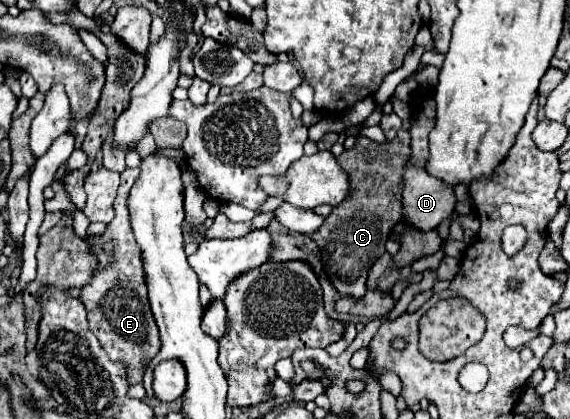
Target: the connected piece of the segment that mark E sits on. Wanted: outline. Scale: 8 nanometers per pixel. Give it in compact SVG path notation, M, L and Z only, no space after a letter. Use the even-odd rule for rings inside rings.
M139 167L125 169L121 173L121 185L115 199L115 219L107 225L105 235L91 237L91 251L99 259L99 267L93 273L93 279L81 289L81 301L87 309L87 319L91 331L99 337L103 349L115 361L125 361L129 365L129 383L141 383L145 363L149 363L161 347L159 329L155 325L153 313L149 309L147 285L143 279L143 265L139 245L135 245L135 235L131 233L129 211L127 211L127 193L139 175Z

